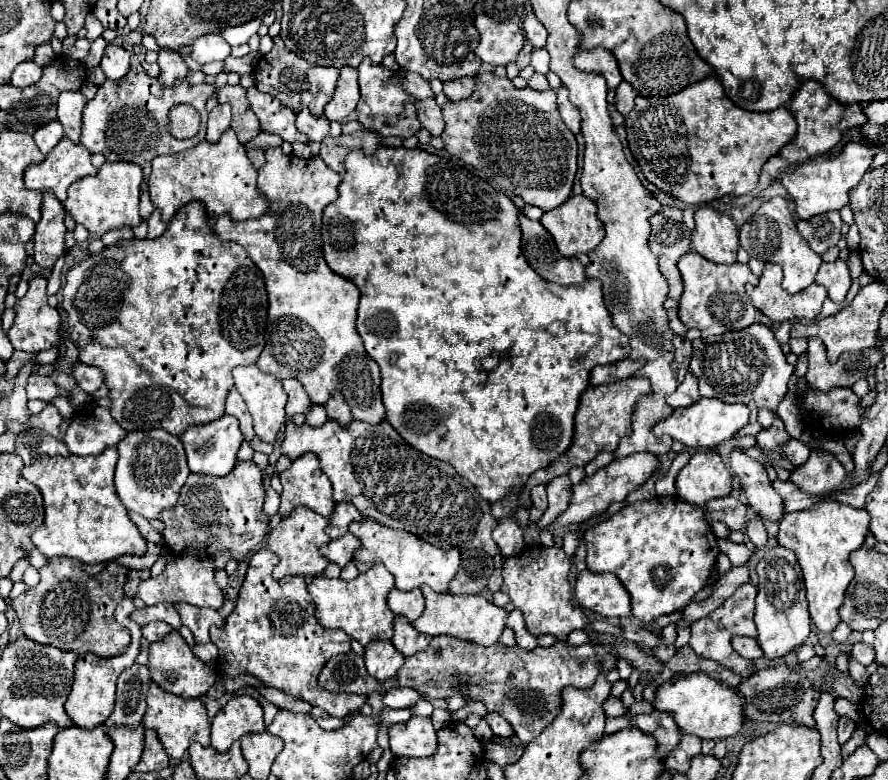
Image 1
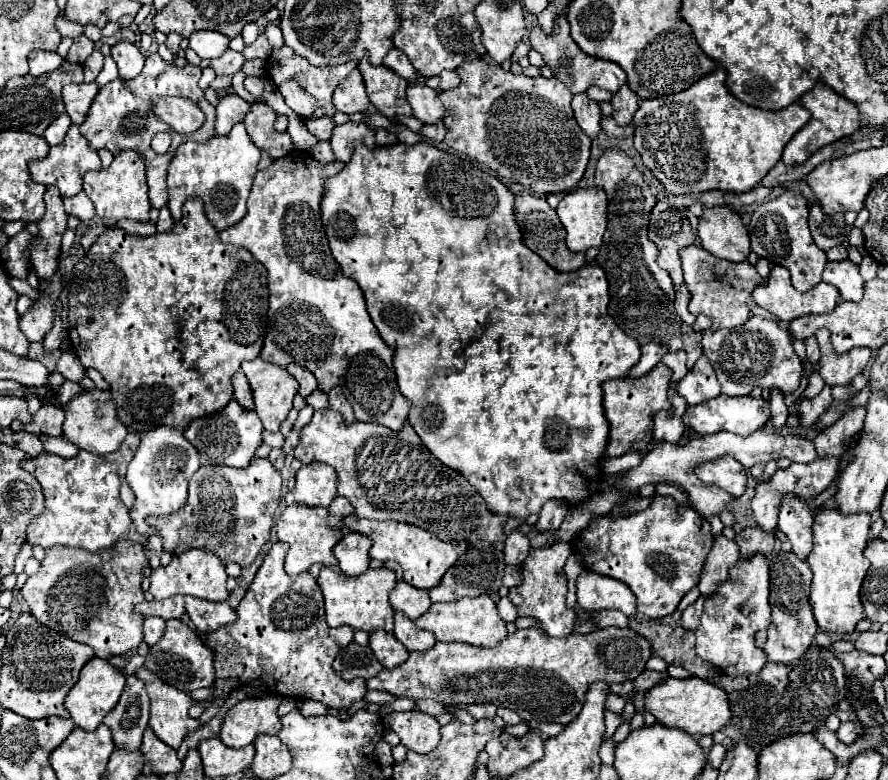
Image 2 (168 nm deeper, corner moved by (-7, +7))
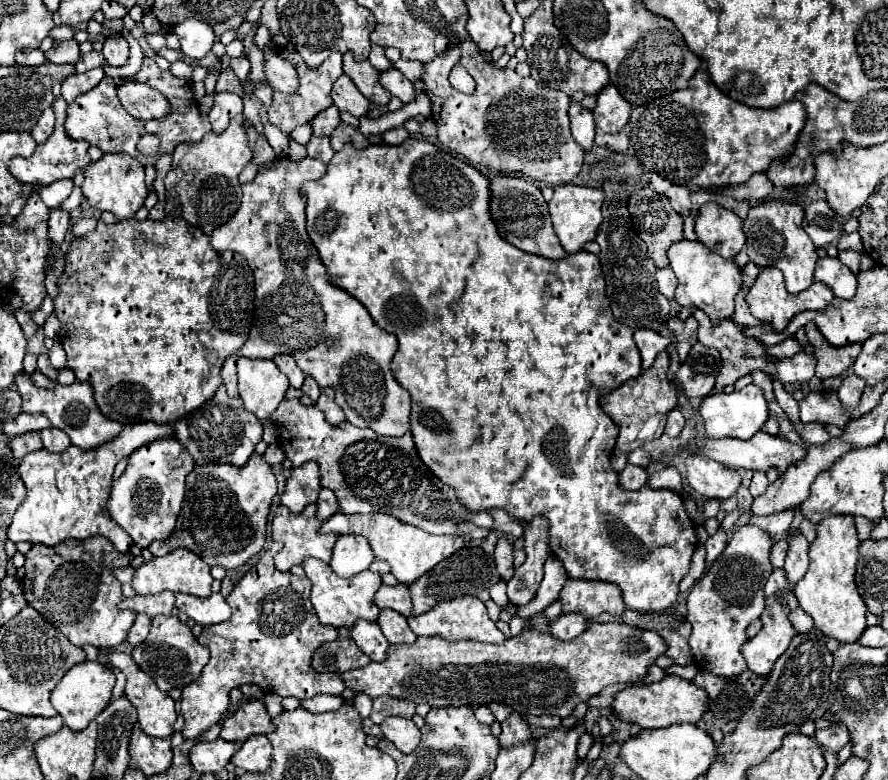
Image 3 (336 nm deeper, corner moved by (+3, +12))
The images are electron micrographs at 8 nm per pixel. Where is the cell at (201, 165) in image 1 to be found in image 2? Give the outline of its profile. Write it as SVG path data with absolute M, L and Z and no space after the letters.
M236 124L228 136L214 136L206 144L186 142L180 144L176 156L168 168L168 208L174 222L182 218L182 204L190 196L200 196L204 200L204 212L212 226L226 230L240 222L246 214L246 200L252 188L256 166L260 160L260 150L250 140L244 124Z

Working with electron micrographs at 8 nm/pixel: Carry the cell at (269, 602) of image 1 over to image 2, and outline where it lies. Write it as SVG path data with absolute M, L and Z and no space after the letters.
M276 542L270 548L254 582L236 608L238 620L208 634L206 644L216 654L216 680L210 702L226 700L234 688L260 678L280 696L318 700L324 706L338 710L350 708L364 698L364 680L342 680L332 670L332 662L338 650L352 642L352 628L330 628L328 624L324 628L324 600L320 586L310 572L290 578L282 568L286 552L288 546L282 542Z

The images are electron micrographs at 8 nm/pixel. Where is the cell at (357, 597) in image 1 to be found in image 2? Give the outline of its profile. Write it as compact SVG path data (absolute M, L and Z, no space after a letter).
M322 566L320 576L318 576L318 584L320 584L320 590L324 594L326 622L332 628L352 626L354 630L366 630L366 632L372 632L376 628L392 632L394 610L388 602L388 594L396 586L396 574L392 570L388 570L388 568L368 570L362 576L352 578L352 576L338 572L338 570Z

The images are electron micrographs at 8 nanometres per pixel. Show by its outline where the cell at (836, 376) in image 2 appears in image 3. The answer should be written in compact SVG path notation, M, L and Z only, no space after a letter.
M808 323L806 327L806 335L810 345L814 347L814 355L816 355L816 377L818 379L828 379L828 377L836 377L842 375L850 365L854 365L862 345L860 343L852 343L852 345L844 345L844 347L832 347L822 333L816 329L816 325Z

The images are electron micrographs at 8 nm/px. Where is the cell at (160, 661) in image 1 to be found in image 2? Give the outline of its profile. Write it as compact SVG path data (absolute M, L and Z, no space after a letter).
M168 620L166 622L166 632L150 648L144 660L144 668L154 672L164 684L182 690L182 692L192 692L196 688L206 688L212 686L214 682L214 652L200 640L200 636L190 630L182 620Z

